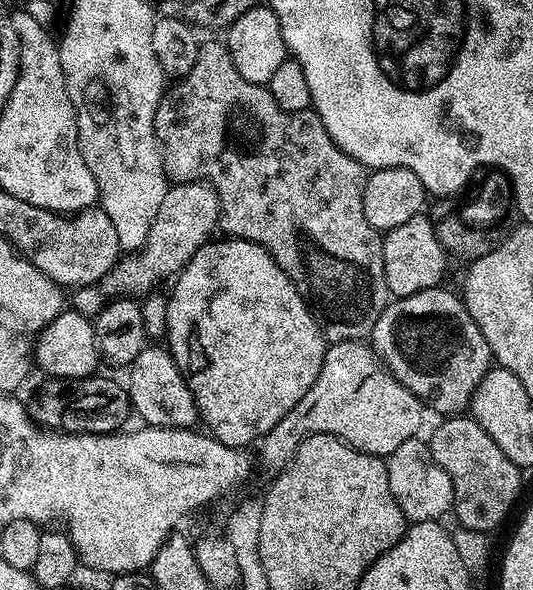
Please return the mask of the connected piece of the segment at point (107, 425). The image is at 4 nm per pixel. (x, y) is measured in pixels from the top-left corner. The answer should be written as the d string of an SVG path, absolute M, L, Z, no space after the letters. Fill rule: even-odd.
M59 377L44 379L32 404L29 415L36 424L50 431L111 435L120 431L131 416L130 396L126 387L109 378L83 377L63 380Z

